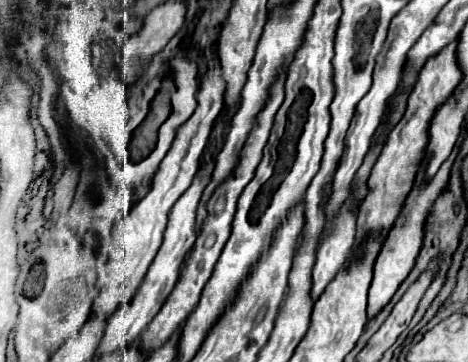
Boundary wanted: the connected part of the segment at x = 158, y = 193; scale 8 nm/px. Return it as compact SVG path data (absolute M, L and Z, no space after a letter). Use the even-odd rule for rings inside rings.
M214 43L208 49L208 67L198 79L196 111L192 113L192 117L188 121L184 121L178 127L176 137L172 141L172 147L168 149L166 157L158 165L158 171L152 179L150 191L146 193L146 197L132 209L132 213L120 225L120 239L116 241L116 253L112 253L108 271L100 279L100 291L94 299L92 311L102 311L102 315L110 313L108 317L112 317L118 307L126 305L128 295L130 293L134 295L134 291L142 283L158 247L162 245L162 235L164 235L168 213L170 213L172 205L190 187L194 175L198 173L198 161L200 161L200 155L202 155L202 151L204 151L204 147L210 139L214 115L220 115L220 111L224 107L224 89L226 89L226 83L222 81L222 65L220 65L220 57L218 57L218 51L216 51L216 43Z

